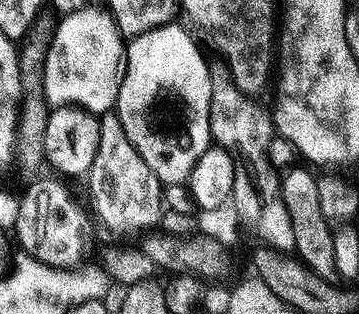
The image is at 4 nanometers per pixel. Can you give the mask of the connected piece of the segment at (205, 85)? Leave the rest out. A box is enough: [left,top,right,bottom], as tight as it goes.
[114,22,213,185]

